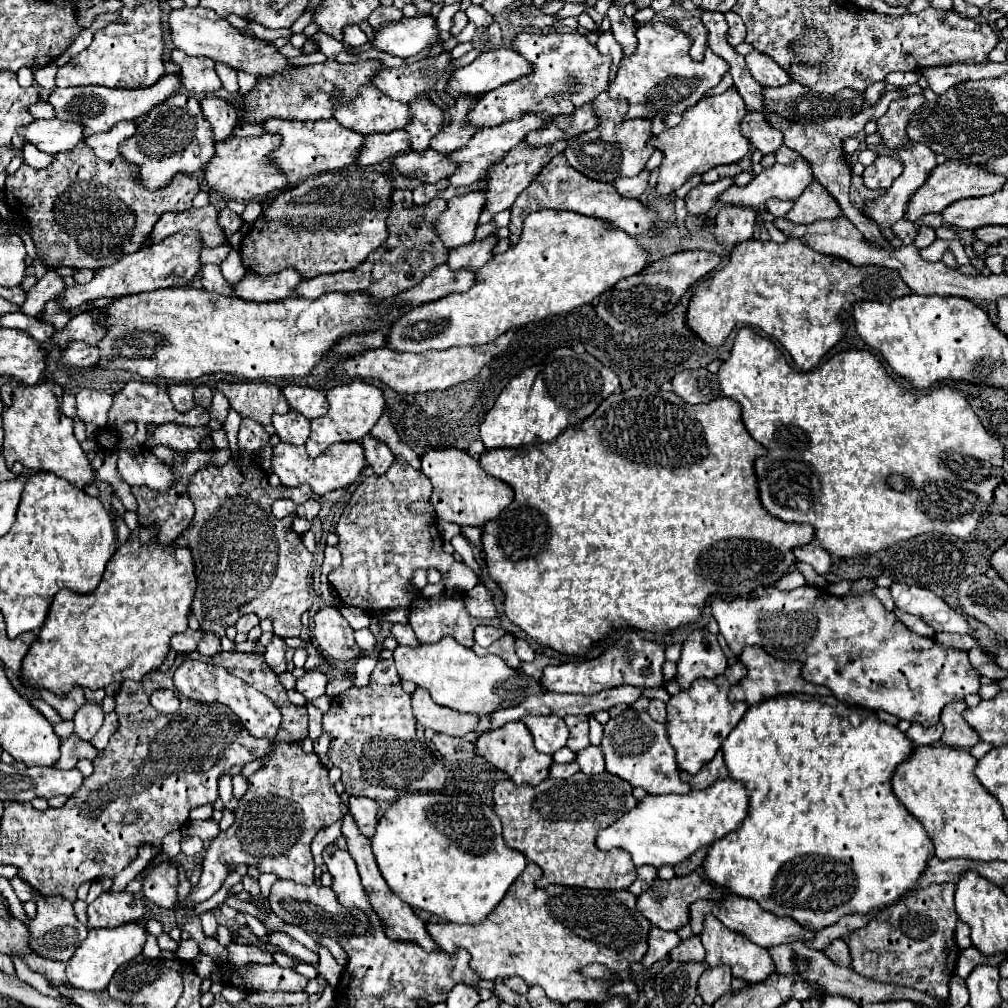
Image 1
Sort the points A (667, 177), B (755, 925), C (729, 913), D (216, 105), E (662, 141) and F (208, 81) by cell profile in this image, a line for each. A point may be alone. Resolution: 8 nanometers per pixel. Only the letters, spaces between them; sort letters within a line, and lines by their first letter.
A E
B C
D
F

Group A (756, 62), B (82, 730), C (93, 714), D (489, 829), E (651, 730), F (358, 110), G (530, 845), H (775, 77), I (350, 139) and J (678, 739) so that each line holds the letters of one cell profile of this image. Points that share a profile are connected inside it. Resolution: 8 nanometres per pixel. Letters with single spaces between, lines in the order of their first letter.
A H
B C
D
E
F
G
I
J

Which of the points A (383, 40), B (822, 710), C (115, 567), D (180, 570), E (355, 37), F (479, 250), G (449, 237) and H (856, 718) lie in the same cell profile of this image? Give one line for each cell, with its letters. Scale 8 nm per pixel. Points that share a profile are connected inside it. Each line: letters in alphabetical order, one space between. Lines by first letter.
A
B H
C D
E
F
G

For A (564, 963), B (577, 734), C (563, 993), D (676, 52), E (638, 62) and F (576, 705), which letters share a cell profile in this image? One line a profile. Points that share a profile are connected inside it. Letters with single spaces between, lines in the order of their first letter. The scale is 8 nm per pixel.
A C
B
D E
F

